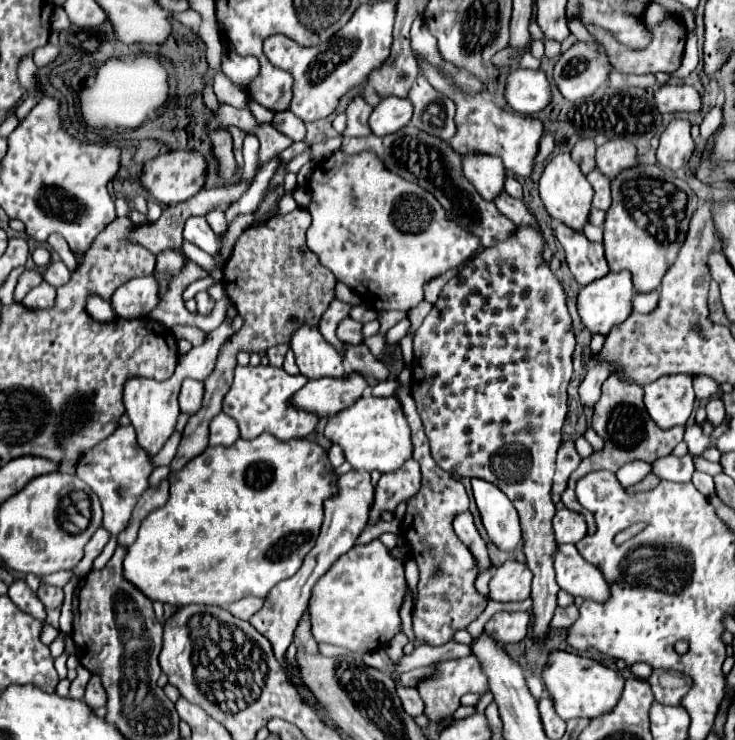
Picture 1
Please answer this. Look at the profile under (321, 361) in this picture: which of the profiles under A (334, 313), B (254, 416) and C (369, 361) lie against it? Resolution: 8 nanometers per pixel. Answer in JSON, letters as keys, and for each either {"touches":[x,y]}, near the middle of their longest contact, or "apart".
{"A":{"touches":[327,341]},"B":{"touches":[304,375]},"C":{"touches":[343,362]}}

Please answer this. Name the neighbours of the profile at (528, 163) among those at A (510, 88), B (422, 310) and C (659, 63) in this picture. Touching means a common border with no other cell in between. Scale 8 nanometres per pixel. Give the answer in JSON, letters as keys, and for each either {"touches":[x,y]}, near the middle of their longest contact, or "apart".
{"A":{"touches":[521,113]},"B":"apart","C":"apart"}

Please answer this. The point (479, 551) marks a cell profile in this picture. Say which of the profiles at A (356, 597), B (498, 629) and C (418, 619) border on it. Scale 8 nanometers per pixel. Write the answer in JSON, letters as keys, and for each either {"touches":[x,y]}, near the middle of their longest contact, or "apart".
{"A":"apart","B":"apart","C":{"touches":[463,541]}}

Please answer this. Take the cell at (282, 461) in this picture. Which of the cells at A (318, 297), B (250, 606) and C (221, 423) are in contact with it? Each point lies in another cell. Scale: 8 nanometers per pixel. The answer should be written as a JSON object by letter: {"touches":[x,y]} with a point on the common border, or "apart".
{"A":{"touches":[190,460]},"B":{"touches":[243,597]},"C":{"touches":[224,444]}}

